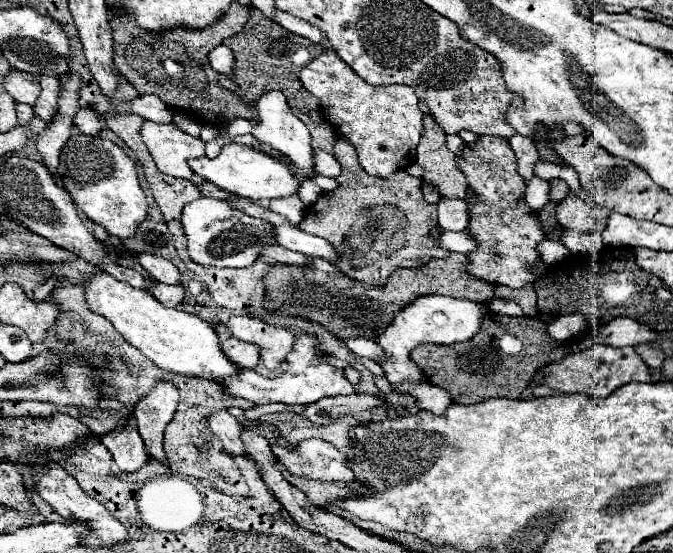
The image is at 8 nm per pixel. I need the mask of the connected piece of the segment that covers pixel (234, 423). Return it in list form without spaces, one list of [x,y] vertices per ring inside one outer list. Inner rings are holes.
[[[217,411],[209,415],[209,427],[223,443],[225,451],[231,455],[245,455],[245,447],[241,447],[241,423],[229,415],[227,411]]]

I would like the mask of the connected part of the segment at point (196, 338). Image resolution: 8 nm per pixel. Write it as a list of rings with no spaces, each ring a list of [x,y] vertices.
[[[107,273],[85,277],[83,289],[89,309],[109,319],[113,327],[125,337],[125,341],[145,353],[153,363],[157,363],[157,367],[189,377],[205,377],[215,381],[221,381],[239,371],[237,367],[233,367],[233,363],[229,363],[229,359],[225,359],[215,329],[197,315],[185,313],[181,309],[167,309],[149,291],[135,289],[129,283],[117,281]]]

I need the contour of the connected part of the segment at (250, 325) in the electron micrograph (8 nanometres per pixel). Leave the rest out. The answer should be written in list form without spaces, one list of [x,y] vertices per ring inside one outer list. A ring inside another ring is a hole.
[[[233,315],[225,321],[225,327],[239,341],[257,345],[267,369],[277,369],[295,343],[295,335],[289,329],[267,325],[249,315]]]

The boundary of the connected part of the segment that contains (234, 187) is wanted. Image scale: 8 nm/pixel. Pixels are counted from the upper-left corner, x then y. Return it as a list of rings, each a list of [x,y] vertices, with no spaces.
[[[229,143],[221,149],[221,153],[215,159],[209,157],[199,157],[199,159],[191,159],[189,167],[201,175],[203,179],[207,179],[209,183],[217,185],[219,189],[233,193],[237,197],[245,197],[245,199],[275,199],[275,197],[289,197],[293,193],[299,191],[301,181],[289,171],[287,165],[281,165],[277,159],[255,151],[253,147],[245,147],[245,145],[235,145]]]

